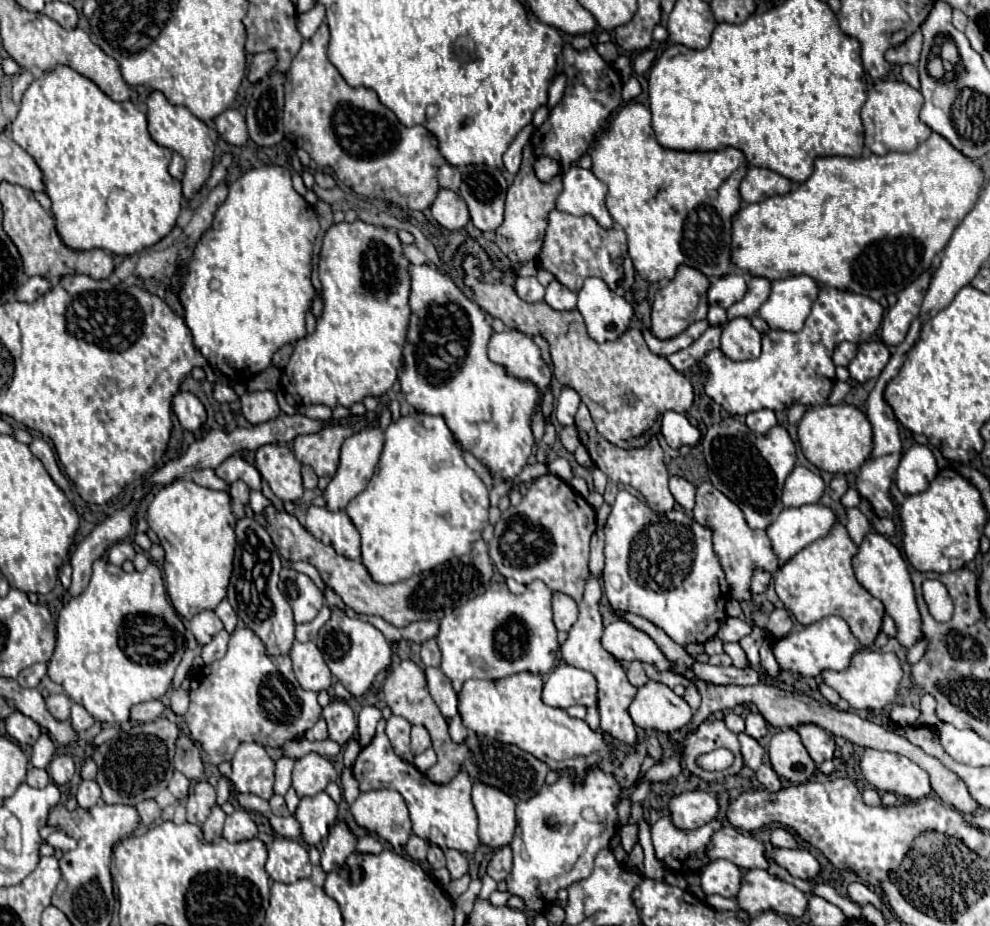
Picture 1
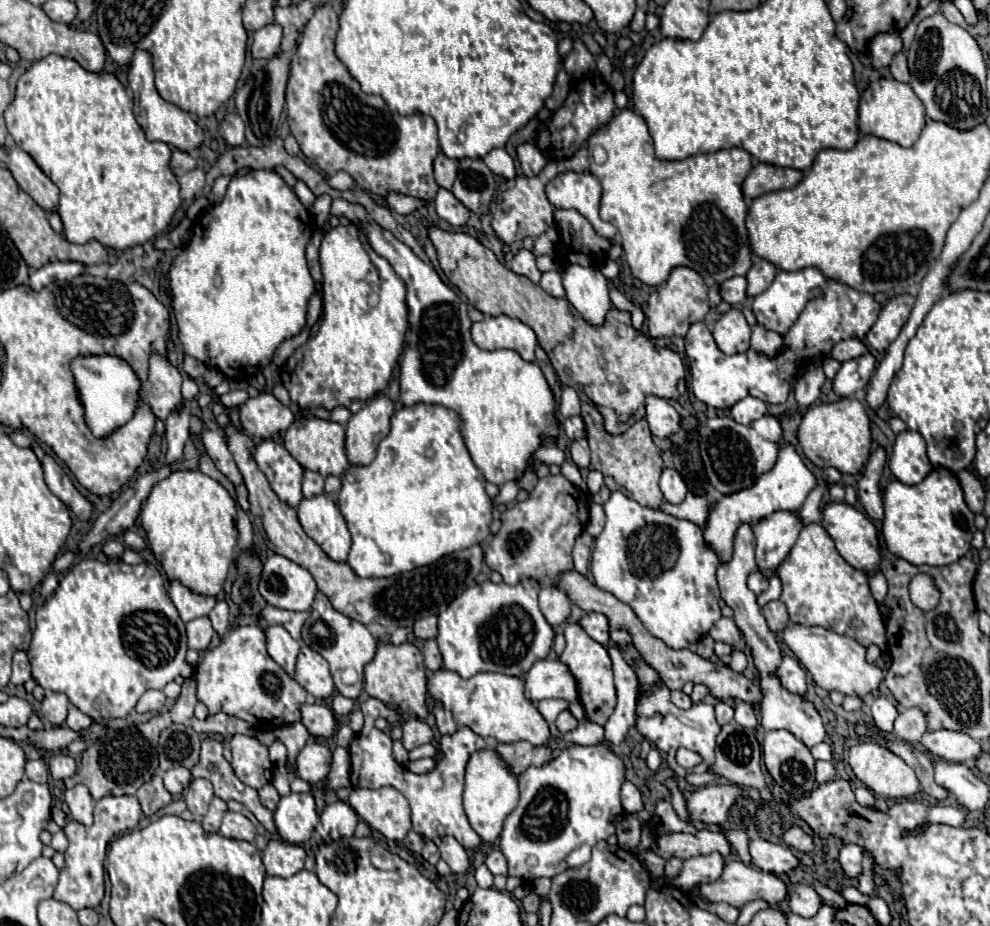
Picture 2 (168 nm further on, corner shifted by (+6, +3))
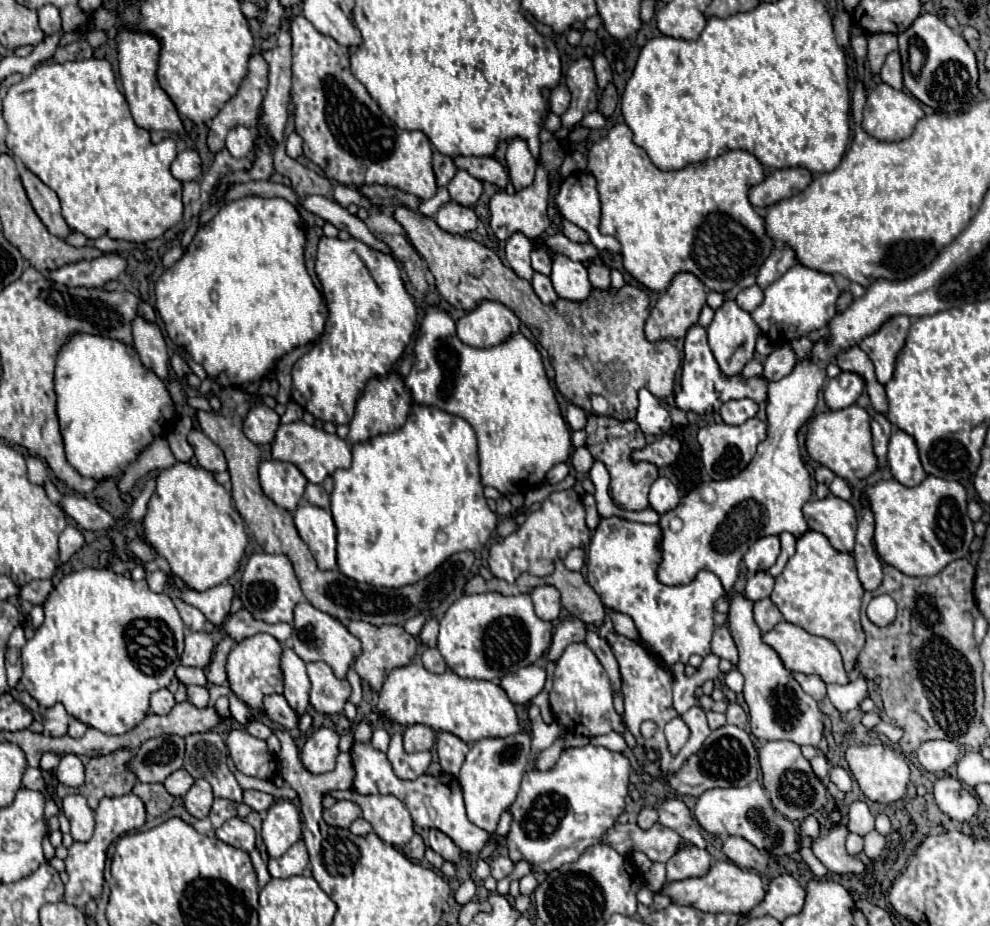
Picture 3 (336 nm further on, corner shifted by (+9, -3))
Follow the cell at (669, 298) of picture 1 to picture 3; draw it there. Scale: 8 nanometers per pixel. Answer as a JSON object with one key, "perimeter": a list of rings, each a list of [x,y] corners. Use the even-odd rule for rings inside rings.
{"perimeter":[[[689,272],[677,274],[671,280],[671,286],[665,290],[665,294],[659,296],[655,306],[651,308],[651,314],[649,314],[647,324],[645,324],[647,338],[651,342],[669,340],[669,338],[683,338],[687,334],[687,330],[693,324],[697,324],[703,306],[705,306],[705,286],[699,282],[699,278],[689,274]]]}

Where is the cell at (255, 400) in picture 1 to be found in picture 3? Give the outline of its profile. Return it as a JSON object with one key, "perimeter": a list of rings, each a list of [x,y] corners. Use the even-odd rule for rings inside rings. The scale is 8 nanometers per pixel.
{"perimeter":[[[263,402],[253,404],[243,422],[243,432],[253,444],[273,442],[277,428],[279,428],[279,414],[269,406],[265,406]]]}

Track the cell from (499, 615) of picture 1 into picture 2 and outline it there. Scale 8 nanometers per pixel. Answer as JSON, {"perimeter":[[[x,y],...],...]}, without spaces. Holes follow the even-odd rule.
{"perimeter":[[[490,580],[476,584],[458,598],[450,602],[450,606],[438,616],[438,636],[436,642],[440,646],[444,668],[458,672],[462,678],[472,678],[478,672],[500,672],[508,676],[522,676],[528,672],[532,662],[542,660],[552,650],[554,630],[542,616],[538,608],[538,590],[540,584],[536,580],[522,580],[516,586],[510,584],[494,584]]]}

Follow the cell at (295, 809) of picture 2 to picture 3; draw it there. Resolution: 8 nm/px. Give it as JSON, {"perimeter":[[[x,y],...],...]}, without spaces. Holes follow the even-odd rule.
{"perimeter":[[[277,800],[263,818],[263,842],[267,854],[283,856],[301,838],[301,814],[291,800]]]}

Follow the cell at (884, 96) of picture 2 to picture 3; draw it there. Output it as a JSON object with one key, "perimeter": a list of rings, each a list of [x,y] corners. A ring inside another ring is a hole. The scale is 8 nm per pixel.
{"perimeter":[[[879,84],[875,86],[869,96],[867,96],[867,104],[863,108],[863,130],[877,138],[877,140],[885,140],[885,142],[897,142],[897,140],[905,140],[911,136],[913,128],[917,126],[917,122],[923,118],[923,110],[917,104],[915,98],[911,98],[909,94],[889,88],[887,84]]]}

